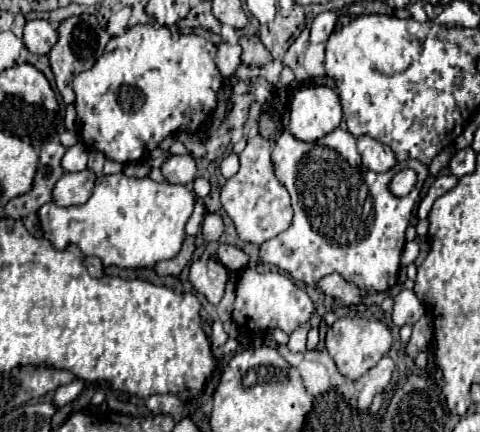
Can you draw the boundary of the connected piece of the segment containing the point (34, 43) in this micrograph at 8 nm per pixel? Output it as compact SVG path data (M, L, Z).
M30 20L24 28L24 44L32 54L48 54L56 40L58 34L46 20Z

